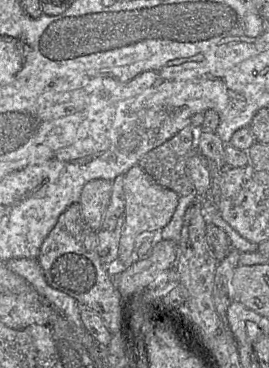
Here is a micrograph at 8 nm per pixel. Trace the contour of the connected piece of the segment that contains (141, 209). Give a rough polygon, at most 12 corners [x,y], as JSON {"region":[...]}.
{"region":[[138,165],[124,174],[125,222],[118,264],[135,261],[135,241],[171,220],[179,195]]}

